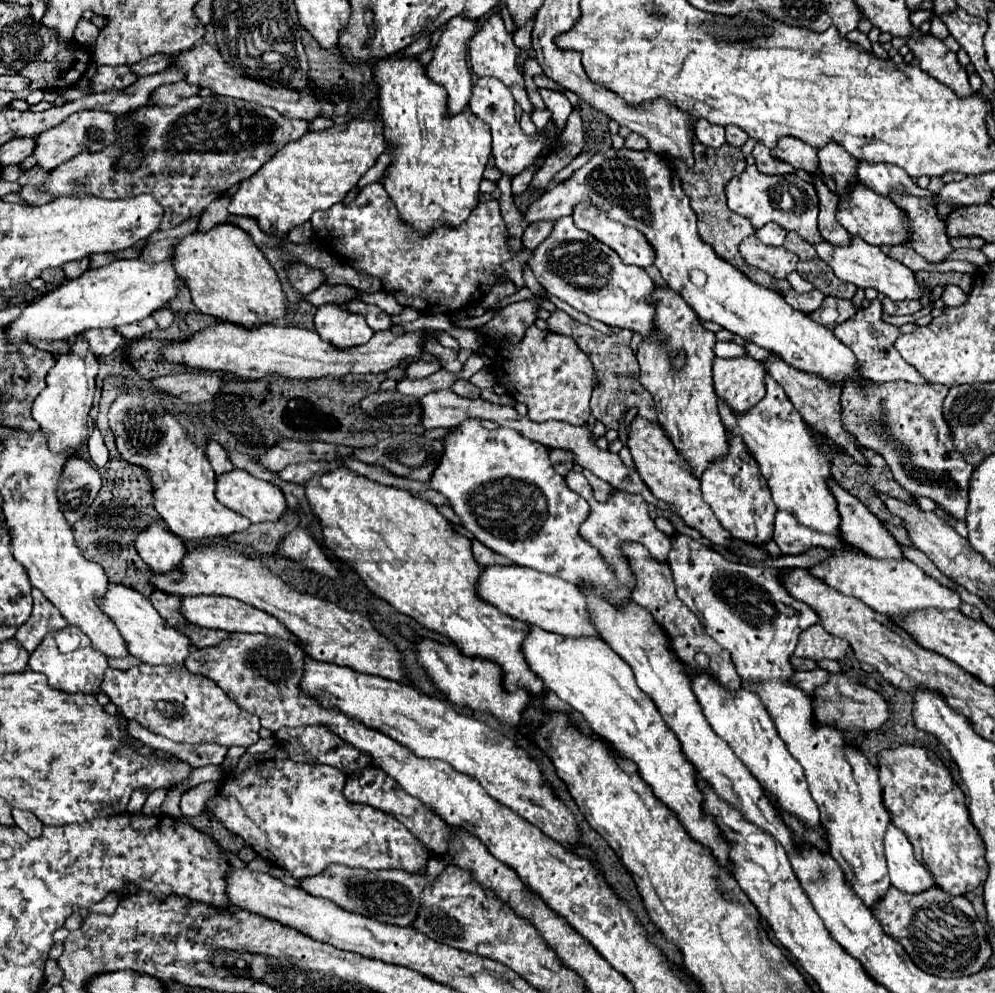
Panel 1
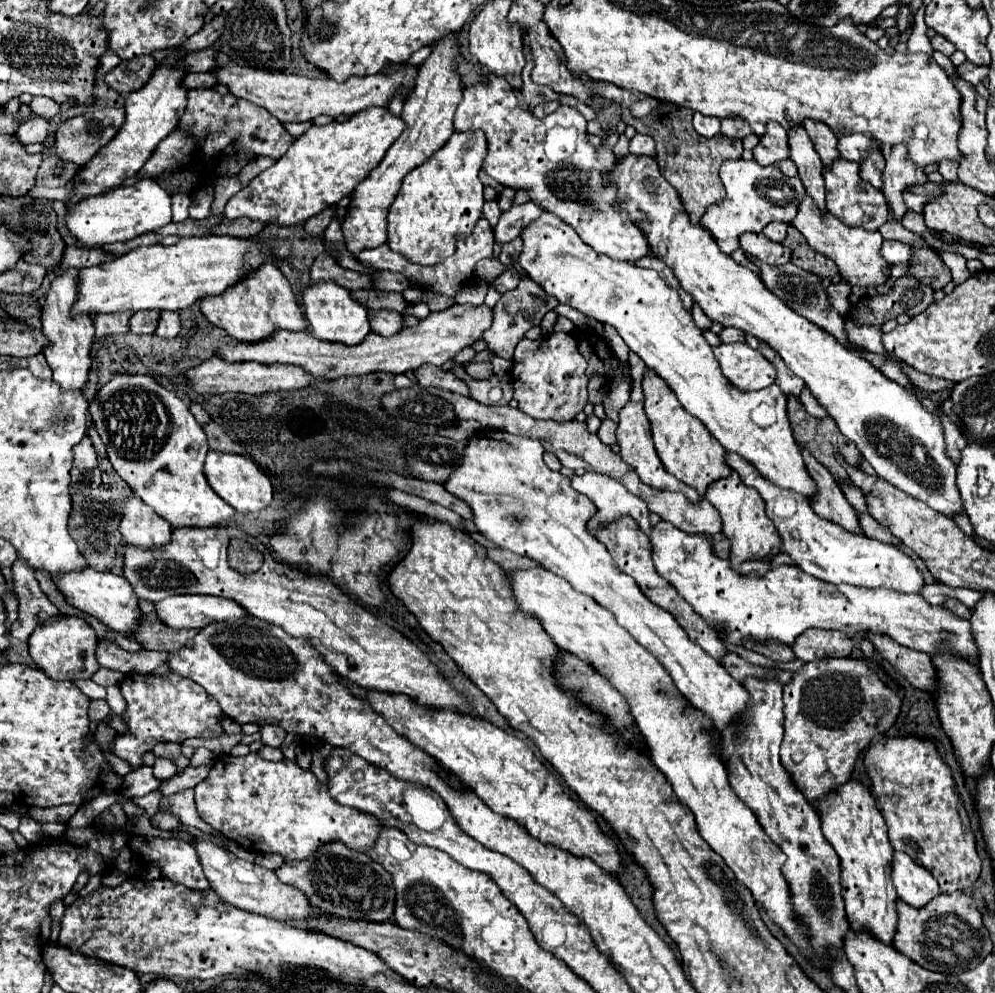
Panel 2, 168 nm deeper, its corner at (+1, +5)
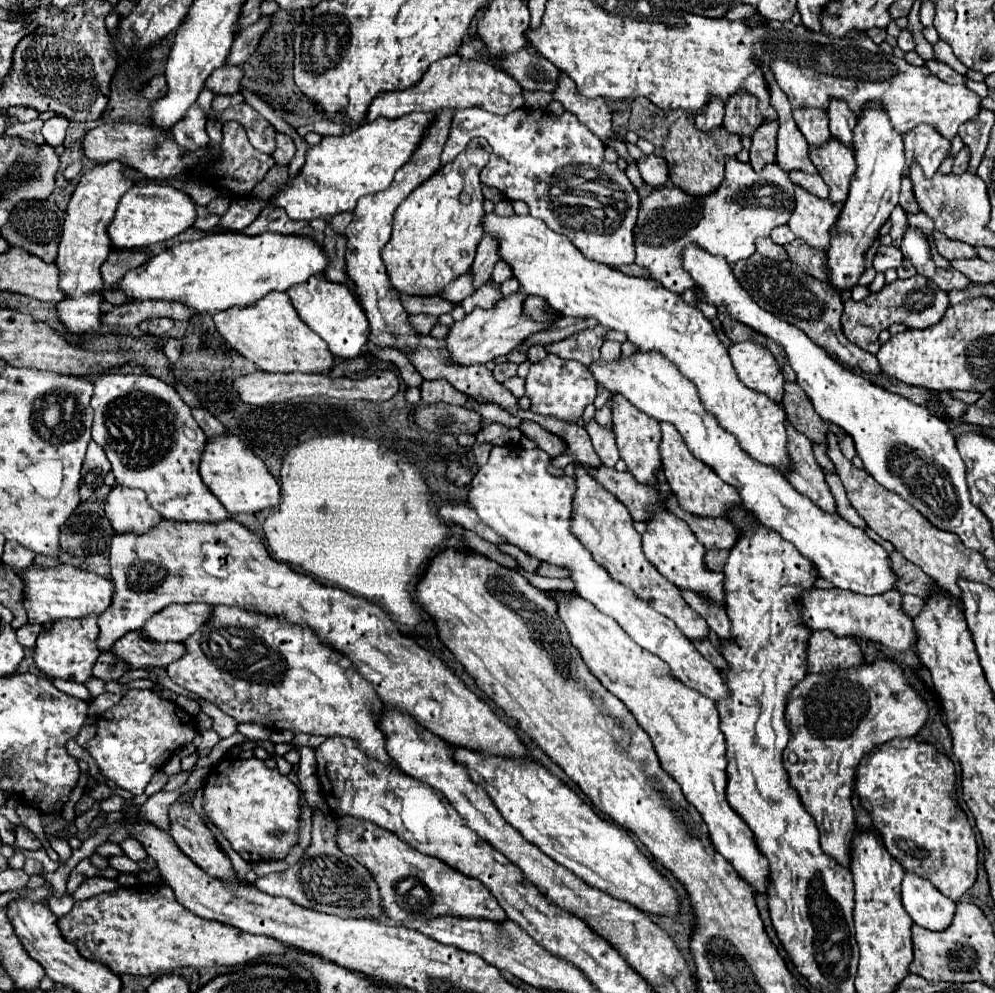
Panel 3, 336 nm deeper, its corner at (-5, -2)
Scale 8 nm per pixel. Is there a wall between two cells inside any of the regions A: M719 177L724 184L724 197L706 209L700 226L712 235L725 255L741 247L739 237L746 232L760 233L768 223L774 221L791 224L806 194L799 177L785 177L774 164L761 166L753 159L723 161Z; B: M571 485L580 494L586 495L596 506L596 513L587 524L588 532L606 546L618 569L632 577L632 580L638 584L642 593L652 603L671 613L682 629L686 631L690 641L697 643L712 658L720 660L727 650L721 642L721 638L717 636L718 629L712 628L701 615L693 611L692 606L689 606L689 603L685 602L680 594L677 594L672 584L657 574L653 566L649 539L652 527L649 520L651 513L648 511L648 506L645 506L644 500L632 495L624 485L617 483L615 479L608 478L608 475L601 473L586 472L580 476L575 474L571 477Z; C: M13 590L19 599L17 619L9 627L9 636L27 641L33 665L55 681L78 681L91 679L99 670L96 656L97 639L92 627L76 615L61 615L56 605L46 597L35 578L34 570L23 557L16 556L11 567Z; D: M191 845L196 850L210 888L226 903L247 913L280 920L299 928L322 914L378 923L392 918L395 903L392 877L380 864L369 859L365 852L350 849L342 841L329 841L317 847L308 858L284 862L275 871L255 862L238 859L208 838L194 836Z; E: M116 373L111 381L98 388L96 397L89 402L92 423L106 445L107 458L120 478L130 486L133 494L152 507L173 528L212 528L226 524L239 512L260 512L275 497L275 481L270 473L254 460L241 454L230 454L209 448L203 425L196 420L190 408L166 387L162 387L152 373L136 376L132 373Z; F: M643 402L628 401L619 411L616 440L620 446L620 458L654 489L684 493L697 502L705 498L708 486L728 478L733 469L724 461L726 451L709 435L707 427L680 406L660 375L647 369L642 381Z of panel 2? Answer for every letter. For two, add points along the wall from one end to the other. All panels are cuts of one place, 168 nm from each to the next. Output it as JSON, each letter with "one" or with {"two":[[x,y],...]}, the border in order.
{"A":"one","B":{"two":[[593,534],[607,522],[620,516],[628,515],[648,536]]},"C":{"two":[[61,616],[51,618],[40,624],[29,635],[27,640]]},"D":{"two":[[275,871],[274,873],[277,878],[299,890],[312,907],[319,909],[323,913]]},"E":{"two":[[209,448],[203,463],[204,478],[207,484],[235,511]]},"F":{"two":[[643,402],[643,410],[649,421],[651,441],[663,468],[694,489],[700,497]]}}

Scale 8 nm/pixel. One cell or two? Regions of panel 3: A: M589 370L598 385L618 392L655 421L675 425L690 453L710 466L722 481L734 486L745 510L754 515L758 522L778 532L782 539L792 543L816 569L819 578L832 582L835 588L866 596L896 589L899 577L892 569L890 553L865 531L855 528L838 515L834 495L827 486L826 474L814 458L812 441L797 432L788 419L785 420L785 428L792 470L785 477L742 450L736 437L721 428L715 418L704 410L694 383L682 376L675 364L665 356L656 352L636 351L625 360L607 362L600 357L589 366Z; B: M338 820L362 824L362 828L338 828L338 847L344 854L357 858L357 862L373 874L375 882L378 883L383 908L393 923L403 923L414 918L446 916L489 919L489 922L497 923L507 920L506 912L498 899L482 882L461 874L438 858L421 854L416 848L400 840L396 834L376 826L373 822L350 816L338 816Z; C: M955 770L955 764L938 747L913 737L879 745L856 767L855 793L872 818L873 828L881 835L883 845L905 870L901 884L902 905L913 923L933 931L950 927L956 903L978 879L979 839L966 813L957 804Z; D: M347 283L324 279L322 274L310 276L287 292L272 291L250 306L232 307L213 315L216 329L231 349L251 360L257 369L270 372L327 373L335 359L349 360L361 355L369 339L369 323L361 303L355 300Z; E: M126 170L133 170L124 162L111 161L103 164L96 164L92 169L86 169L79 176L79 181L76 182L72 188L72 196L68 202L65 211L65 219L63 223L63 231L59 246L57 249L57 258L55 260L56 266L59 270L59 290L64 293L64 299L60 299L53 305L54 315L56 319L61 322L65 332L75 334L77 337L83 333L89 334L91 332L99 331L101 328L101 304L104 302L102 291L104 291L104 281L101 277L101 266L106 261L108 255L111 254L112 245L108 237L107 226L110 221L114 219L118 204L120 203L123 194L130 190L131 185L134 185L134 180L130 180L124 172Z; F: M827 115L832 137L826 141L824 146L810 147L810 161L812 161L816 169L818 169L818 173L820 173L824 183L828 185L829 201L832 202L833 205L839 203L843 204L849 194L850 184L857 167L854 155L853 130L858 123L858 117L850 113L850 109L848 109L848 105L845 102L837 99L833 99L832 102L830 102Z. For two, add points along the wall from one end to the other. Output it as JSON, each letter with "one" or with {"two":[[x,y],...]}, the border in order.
{"A":{"two":[[787,477],[787,480],[800,493],[809,497],[823,510],[837,514]]},"B":"one","C":{"two":[[905,871],[910,871],[924,877],[955,903]]},"D":{"two":[[287,292],[287,296],[297,315],[326,344],[329,352],[335,358]]},"E":"one","F":{"two":[[832,137],[835,137],[853,151]]}}

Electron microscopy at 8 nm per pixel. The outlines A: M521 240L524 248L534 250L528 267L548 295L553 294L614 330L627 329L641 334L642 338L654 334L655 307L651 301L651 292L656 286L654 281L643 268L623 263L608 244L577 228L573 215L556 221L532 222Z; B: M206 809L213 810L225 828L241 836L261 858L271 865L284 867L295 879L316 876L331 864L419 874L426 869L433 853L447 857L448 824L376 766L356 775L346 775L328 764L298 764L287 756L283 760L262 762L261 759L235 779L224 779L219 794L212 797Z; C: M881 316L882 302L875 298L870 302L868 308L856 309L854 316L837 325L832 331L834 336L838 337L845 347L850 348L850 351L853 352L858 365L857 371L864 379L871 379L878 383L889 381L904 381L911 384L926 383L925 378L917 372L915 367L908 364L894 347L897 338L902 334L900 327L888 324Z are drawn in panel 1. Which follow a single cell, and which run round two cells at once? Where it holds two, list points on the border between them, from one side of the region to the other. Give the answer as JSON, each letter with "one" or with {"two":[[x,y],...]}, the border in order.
{"A":{"two":[[554,221],[550,233],[533,249]]},"B":{"two":[[348,775],[342,793],[350,801],[367,803],[392,815],[422,843],[430,854]]},"C":"one"}

